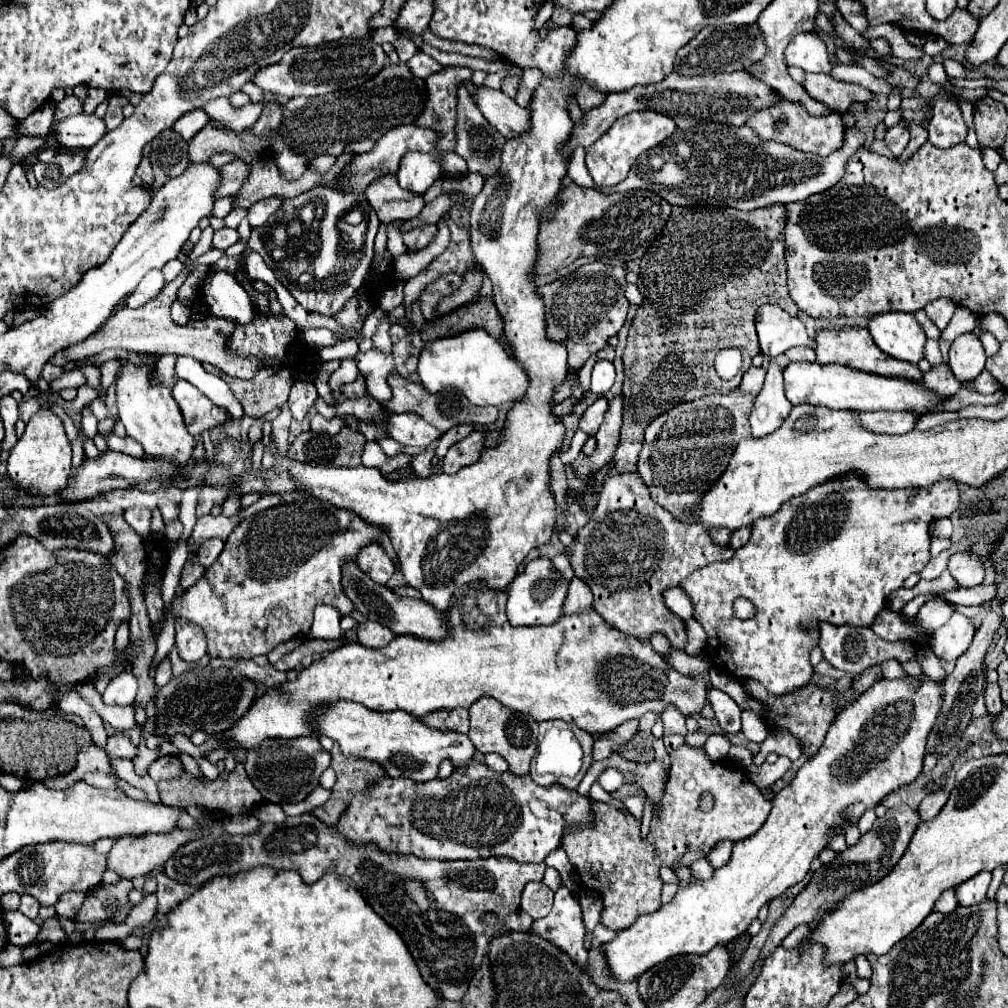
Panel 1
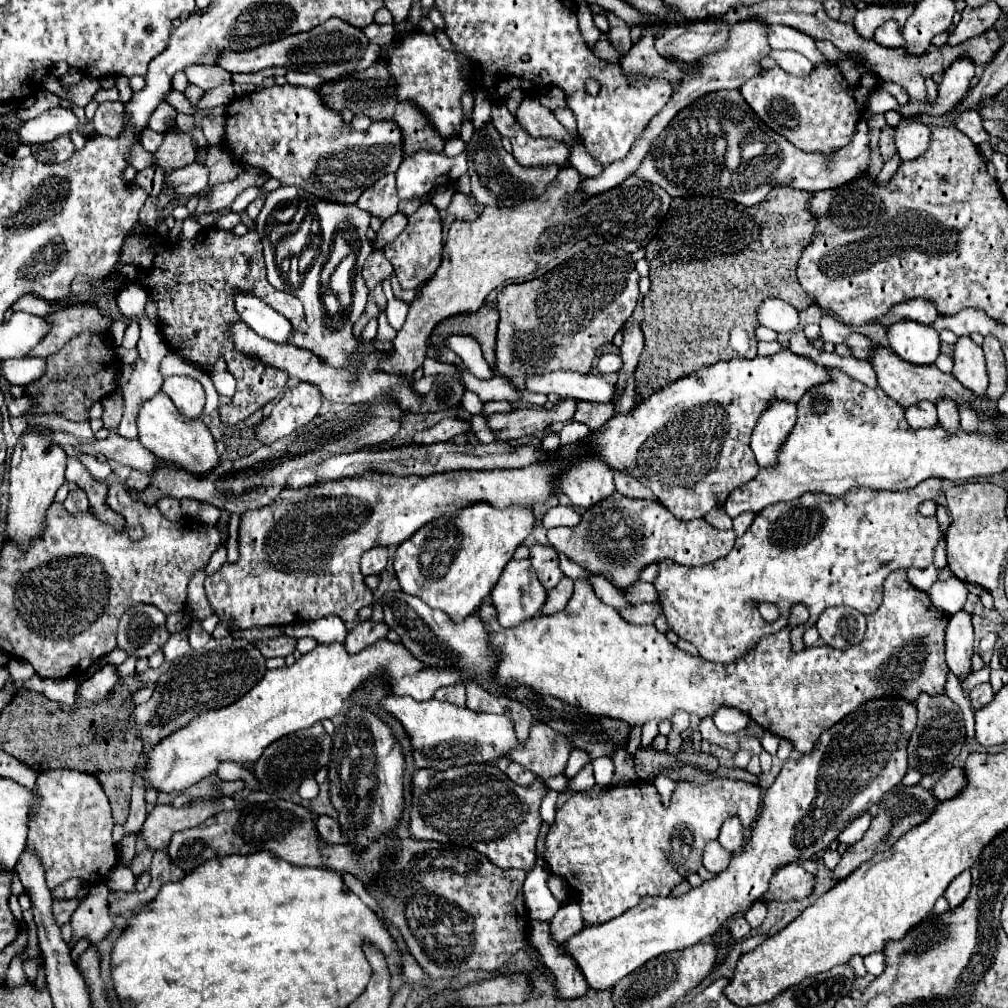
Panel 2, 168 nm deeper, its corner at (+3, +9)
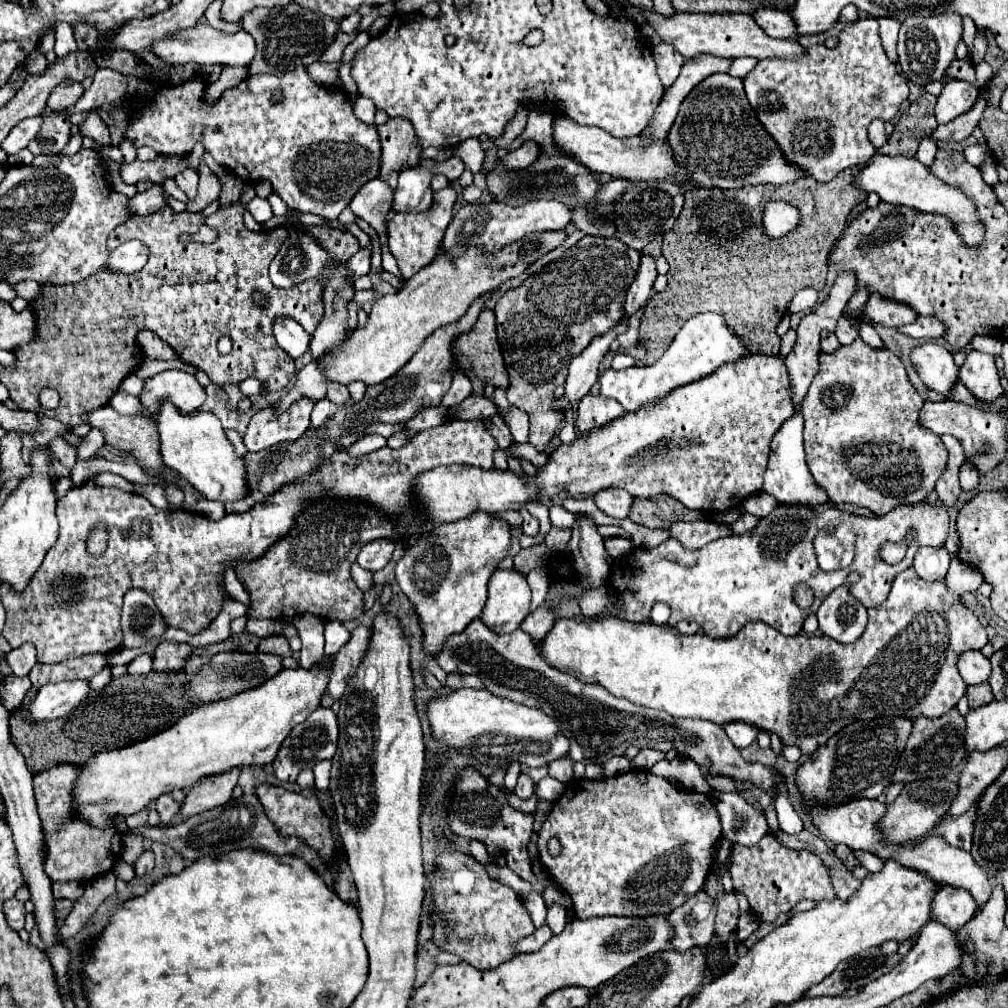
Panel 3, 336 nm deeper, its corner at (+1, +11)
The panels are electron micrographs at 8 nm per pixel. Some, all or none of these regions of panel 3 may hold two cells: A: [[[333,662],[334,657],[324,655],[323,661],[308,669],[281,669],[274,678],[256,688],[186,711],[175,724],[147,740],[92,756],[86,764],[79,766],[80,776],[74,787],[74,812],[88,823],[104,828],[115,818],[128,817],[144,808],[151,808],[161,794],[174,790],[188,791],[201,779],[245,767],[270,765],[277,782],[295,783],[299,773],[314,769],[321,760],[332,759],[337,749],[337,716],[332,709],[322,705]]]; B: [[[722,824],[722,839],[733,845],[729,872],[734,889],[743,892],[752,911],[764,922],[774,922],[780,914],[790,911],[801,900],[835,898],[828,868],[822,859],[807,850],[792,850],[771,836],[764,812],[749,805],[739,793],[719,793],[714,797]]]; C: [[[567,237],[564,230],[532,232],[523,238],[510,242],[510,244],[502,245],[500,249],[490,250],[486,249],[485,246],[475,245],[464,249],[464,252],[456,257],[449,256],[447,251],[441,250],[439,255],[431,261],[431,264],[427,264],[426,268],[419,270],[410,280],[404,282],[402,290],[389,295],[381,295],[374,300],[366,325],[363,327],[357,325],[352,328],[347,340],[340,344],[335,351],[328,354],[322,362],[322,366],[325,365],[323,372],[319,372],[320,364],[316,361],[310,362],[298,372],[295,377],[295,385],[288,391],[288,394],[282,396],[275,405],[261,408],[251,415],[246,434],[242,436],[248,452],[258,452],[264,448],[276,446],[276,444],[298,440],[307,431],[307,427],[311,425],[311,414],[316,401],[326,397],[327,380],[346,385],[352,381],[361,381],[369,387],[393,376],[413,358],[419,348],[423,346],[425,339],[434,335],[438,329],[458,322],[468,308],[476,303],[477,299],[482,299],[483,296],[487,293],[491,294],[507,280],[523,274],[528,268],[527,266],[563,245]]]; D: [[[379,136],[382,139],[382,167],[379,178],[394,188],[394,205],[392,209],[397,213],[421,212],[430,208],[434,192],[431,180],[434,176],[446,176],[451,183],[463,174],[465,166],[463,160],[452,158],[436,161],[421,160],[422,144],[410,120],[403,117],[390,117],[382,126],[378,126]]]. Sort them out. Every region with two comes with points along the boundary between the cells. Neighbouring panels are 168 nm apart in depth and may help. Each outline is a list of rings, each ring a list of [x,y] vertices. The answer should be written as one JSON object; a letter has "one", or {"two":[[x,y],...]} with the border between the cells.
{"A":{"two":[[322,705],[317,707],[282,740],[270,764]]},"B":{"two":[[769,833],[763,835],[751,845],[739,843],[733,845]]},"C":{"two":[[315,401],[303,395],[296,398],[285,408],[279,409],[275,404]]},"D":{"two":[[420,159],[415,165],[407,166],[397,176],[397,183],[394,188]]}}

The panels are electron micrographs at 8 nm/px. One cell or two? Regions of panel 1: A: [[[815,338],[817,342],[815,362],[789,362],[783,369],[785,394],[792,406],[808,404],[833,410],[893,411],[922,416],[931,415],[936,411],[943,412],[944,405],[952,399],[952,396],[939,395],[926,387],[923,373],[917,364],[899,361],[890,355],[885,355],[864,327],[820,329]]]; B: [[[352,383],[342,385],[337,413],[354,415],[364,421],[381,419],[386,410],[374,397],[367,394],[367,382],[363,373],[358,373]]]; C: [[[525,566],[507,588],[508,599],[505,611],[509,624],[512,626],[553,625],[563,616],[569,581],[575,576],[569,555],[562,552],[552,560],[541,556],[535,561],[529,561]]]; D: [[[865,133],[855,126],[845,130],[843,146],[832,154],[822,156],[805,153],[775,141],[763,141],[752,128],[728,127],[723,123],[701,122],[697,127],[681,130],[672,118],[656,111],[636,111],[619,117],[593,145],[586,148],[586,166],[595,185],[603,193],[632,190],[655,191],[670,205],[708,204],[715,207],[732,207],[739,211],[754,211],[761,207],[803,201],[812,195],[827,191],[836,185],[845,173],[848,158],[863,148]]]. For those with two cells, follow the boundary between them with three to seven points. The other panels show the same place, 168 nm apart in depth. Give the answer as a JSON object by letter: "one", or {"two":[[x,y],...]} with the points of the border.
{"A":{"two":[[815,362],[820,364],[839,363],[860,371],[885,376],[899,376],[922,382]]},"B":{"two":[[367,394],[355,398],[340,398]]},"C":{"two":[[552,560],[552,565],[568,581]]},"D":{"two":[[677,129],[661,143],[643,151],[620,182],[614,185],[601,185],[598,188]]}}

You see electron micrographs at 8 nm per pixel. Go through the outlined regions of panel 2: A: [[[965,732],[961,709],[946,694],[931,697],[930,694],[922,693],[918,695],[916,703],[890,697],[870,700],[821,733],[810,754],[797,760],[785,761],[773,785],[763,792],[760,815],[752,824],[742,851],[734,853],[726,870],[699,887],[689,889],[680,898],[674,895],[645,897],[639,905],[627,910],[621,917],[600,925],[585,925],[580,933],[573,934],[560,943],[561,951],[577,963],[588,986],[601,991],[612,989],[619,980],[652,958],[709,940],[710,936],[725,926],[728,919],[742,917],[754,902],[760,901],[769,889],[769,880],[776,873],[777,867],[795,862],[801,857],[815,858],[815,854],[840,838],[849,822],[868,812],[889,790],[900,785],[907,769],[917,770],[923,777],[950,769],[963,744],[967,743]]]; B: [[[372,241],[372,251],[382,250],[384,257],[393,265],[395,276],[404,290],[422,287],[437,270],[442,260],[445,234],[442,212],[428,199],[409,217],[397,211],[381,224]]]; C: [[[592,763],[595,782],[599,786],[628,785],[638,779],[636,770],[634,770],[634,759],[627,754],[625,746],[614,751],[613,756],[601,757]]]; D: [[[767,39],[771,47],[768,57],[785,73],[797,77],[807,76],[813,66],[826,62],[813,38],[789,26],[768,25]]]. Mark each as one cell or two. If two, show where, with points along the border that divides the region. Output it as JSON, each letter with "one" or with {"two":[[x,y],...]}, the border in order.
{"A":{"two":[[916,703],[917,717],[915,727],[908,737],[907,743],[908,768]]},"B":{"two":[[408,217],[406,219],[406,226],[383,250]]},"C":{"two":[[610,757],[613,769],[611,775],[612,784]]},"D":{"two":[[771,49],[794,49],[802,53],[813,65]]}}

